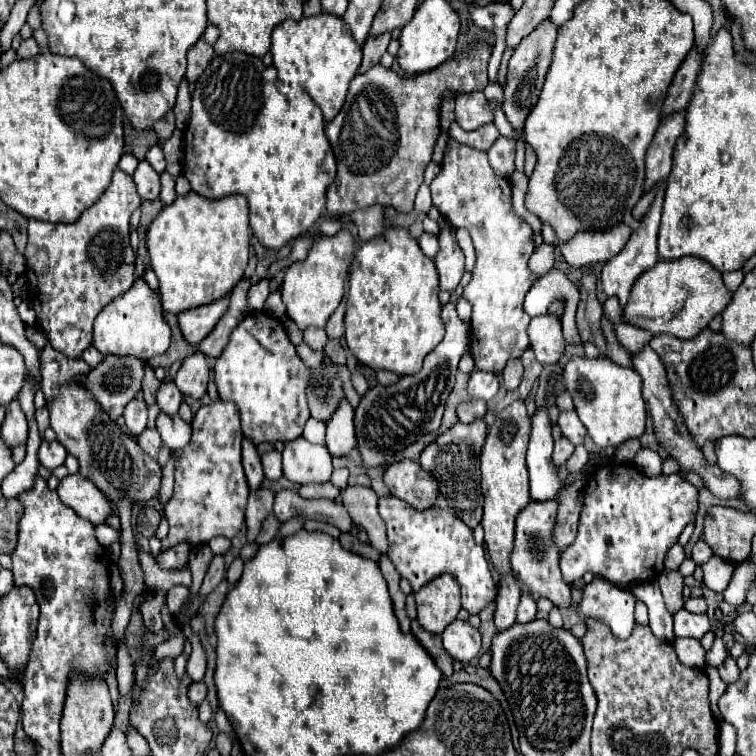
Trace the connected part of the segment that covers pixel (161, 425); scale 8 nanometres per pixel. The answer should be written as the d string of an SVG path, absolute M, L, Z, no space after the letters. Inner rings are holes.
M161 412L157 416L157 430L161 434L163 444L171 450L179 450L191 440L191 424L187 420L183 420L179 414L169 416L169 414Z

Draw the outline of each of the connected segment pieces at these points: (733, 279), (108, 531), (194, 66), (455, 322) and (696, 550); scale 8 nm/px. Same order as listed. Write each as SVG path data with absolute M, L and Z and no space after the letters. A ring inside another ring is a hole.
M735 270L735 272L725 272L723 274L723 280L725 280L725 284L727 284L727 288L729 288L729 292L735 292L737 288L739 288L739 284L741 284L741 280L743 280L743 270Z
M101 524L101 526L95 526L95 538L99 540L99 544L103 544L103 546L109 548L115 540L121 538L121 532L113 530L113 528L107 526L107 524Z
M209 24L203 36L199 38L199 42L189 50L187 54L187 82L189 84L197 82L197 78L203 74L203 70L213 60L213 46L217 38L219 38L219 30L213 24Z
M447 302L441 310L441 318L445 322L445 338L441 344L427 354L421 372L413 376L401 376L393 386L375 386L363 398L359 408L355 410L355 430L357 430L357 448L363 456L365 466L379 466L393 462L393 454L401 452L405 446L415 442L419 436L427 432L435 432L441 426L443 404L453 390L457 362L469 344L471 326L461 320L455 312L455 302Z
M699 540L695 546L693 546L693 552L691 552L691 558L695 564L705 564L709 558L713 556L709 544L705 544L703 540Z

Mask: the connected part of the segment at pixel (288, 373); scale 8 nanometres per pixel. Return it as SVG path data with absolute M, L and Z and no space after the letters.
M251 314L245 316L239 326L231 332L229 344L225 346L223 354L213 364L215 372L215 384L219 390L221 400L233 400L241 410L241 426L247 440L257 444L275 444L275 442L293 442L293 438L303 436L303 426L309 420L307 410L307 398L305 390L309 388L309 374L307 366L301 362L301 358L295 352L295 346L287 338L285 328L279 324L277 318L267 314Z

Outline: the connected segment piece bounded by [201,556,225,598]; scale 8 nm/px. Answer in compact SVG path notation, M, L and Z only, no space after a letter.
M215 556L207 566L207 574L205 574L205 580L201 584L201 596L205 598L207 594L211 594L217 588L217 584L223 580L223 576L225 576L223 556Z

